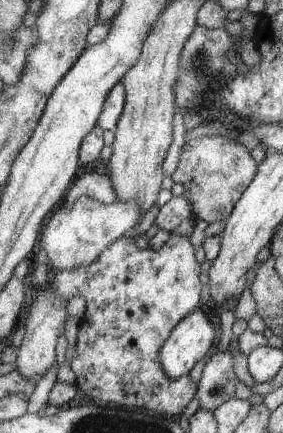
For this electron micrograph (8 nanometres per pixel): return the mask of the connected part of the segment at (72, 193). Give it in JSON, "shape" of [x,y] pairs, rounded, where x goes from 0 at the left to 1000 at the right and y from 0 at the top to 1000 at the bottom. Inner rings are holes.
{"shape":[[[307,397],[276,411],[254,434],[244,434],[233,462],[244,471],[258,471],[283,455],[304,455],[350,469],[417,462],[399,425],[378,406],[307,402]]]}

